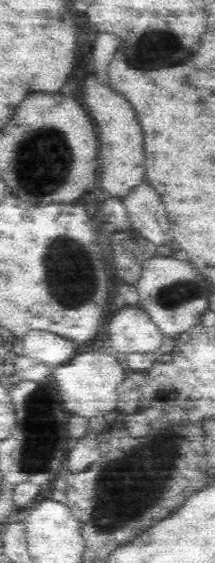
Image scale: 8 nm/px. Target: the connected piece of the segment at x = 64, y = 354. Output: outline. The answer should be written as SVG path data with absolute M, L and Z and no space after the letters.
M29 330L22 341L24 353L47 366L68 363L75 356L73 342L50 330Z

